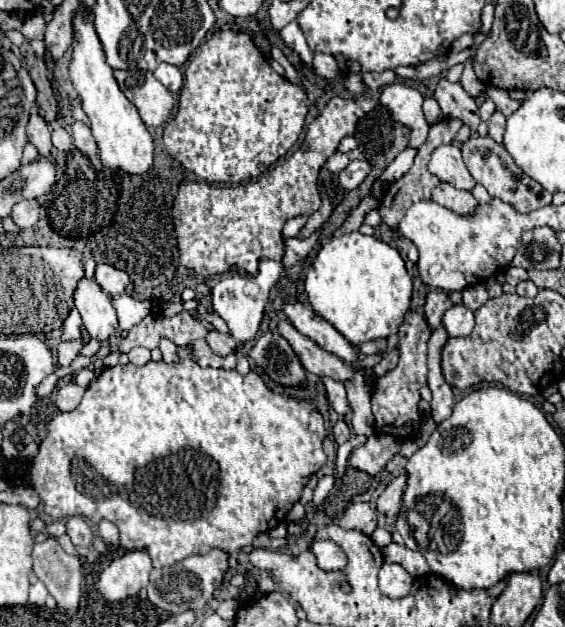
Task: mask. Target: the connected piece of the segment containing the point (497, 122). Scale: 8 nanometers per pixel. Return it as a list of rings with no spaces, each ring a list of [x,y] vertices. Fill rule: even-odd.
[[[495,111],[495,115],[487,121],[489,125],[489,137],[493,137],[493,141],[503,143],[503,133],[505,133],[505,115],[501,111]]]

